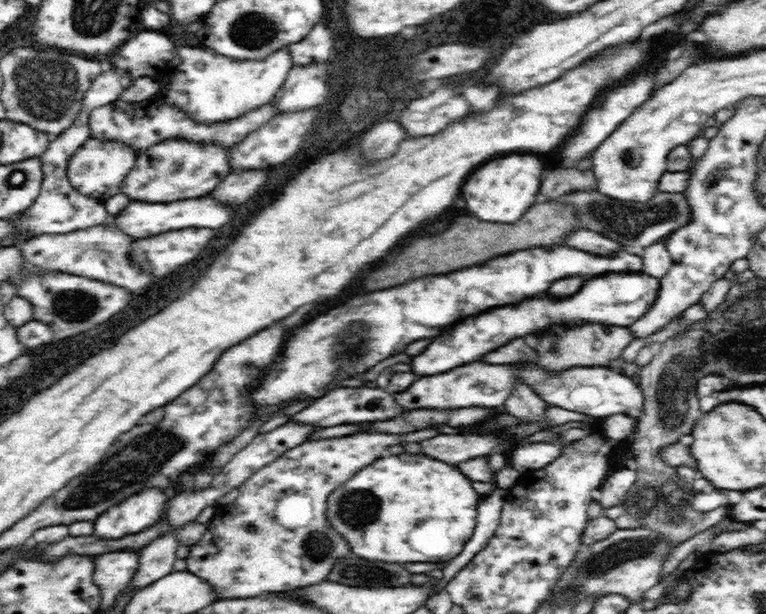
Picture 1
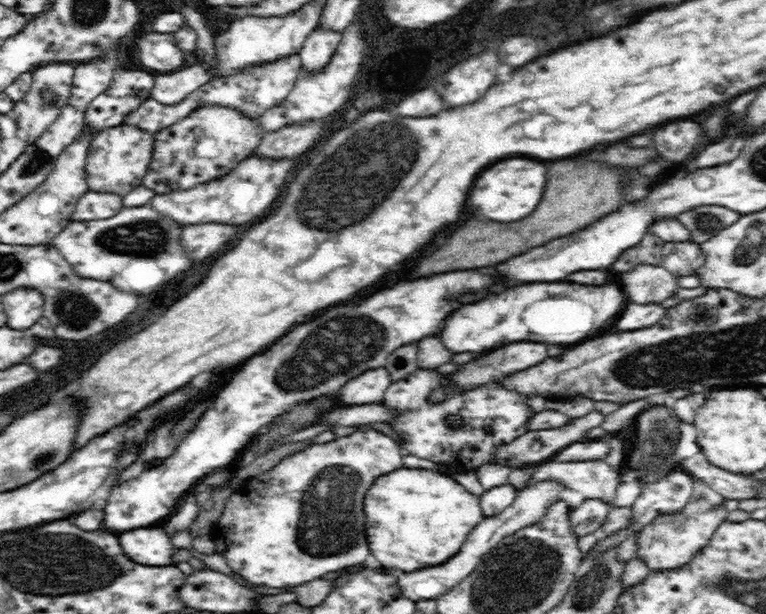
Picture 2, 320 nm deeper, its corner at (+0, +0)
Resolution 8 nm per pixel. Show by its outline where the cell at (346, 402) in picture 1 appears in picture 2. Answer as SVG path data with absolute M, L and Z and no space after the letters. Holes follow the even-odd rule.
M370 368L369 371L362 372L361 375L355 376L348 380L342 386L340 400L346 404L365 405L370 402L382 401L382 396L386 388L392 384L390 374L386 368Z

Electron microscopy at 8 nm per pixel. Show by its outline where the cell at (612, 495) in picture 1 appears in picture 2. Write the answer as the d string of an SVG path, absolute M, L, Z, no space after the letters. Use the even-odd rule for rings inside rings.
M584 499L583 502L570 512L570 524L573 534L578 538L598 530L604 524L610 505L598 499Z

